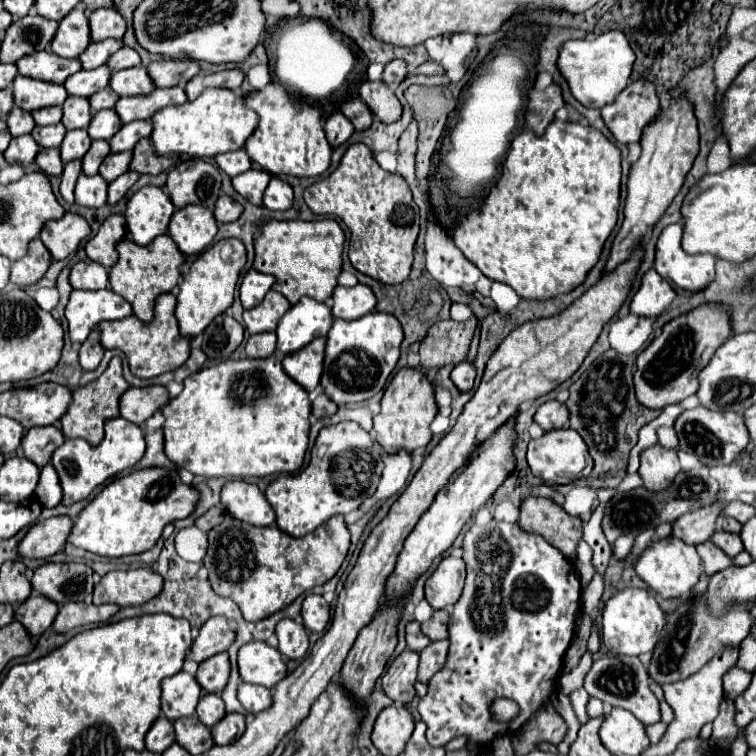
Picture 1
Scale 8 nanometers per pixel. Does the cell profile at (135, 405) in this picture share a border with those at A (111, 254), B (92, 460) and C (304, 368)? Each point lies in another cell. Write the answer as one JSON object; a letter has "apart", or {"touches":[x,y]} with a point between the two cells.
{"A":"apart","B":{"touches":[129,420]},"C":"apart"}

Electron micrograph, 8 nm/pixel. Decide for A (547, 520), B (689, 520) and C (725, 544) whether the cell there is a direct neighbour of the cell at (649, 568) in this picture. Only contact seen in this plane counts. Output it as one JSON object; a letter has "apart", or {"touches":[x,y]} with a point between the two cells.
{"A":"apart","B":{"touches":[682,541]},"C":"apart"}

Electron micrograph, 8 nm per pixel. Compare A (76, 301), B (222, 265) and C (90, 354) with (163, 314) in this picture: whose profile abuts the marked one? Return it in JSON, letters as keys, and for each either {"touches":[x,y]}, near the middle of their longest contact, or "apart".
{"A":{"touches":[114,319]},"B":{"touches":[177,319]},"C":{"touches":[99,338]}}

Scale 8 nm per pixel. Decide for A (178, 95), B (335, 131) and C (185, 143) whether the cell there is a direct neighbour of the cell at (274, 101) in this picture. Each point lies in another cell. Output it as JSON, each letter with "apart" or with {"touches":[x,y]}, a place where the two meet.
{"A":"apart","B":{"touches":[325,134]},"C":{"touches":[256,115]}}

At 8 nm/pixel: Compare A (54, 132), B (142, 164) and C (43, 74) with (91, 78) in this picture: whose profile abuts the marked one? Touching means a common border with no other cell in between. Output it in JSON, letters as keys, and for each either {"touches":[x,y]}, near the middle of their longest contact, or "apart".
{"A":"apart","B":"apart","C":{"touches":[71,74]}}

